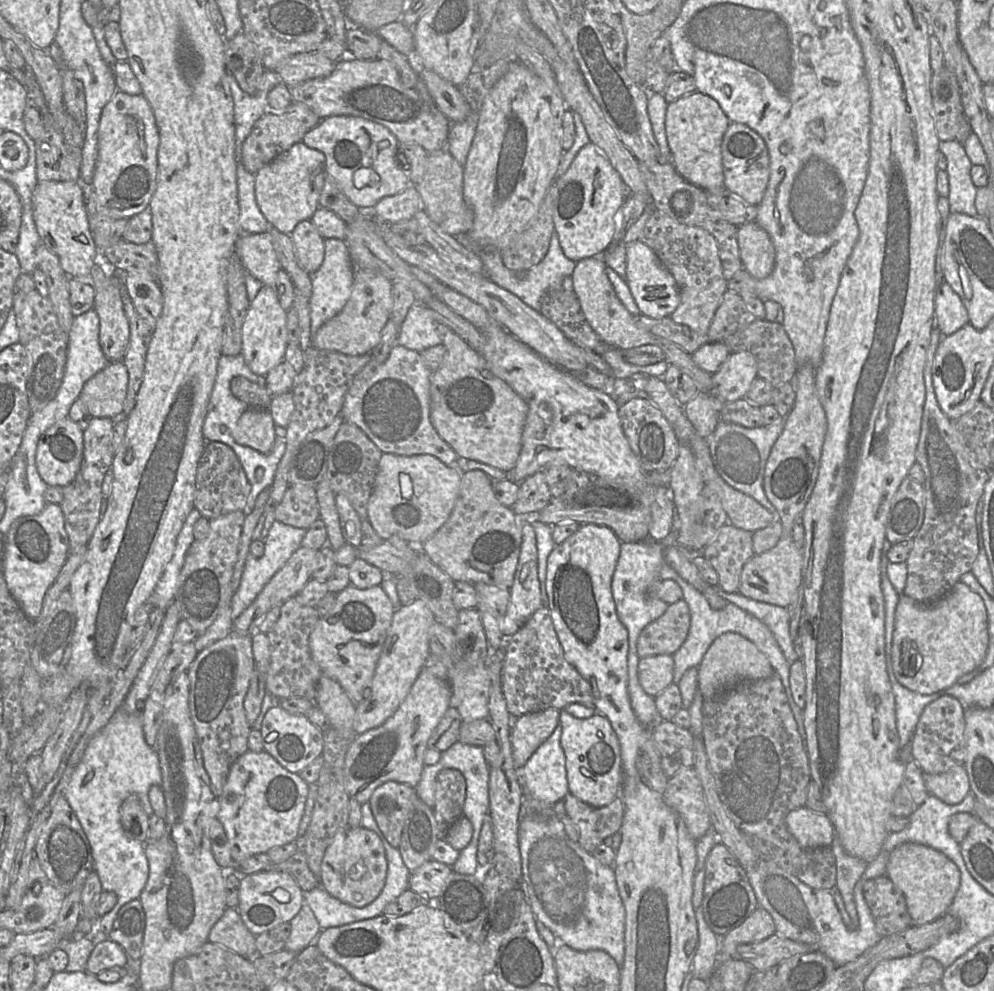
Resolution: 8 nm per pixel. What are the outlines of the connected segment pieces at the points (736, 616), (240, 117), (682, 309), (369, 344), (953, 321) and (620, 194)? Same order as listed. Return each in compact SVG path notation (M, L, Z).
M664 564L662 566L660 571L660 579L673 580L681 587L683 592L683 600L685 600L685 602L688 604L691 615L688 636L681 647L673 654L673 684L678 685L680 682L679 678L681 680L688 669L699 666L709 646L718 636L727 632L735 632L749 639L762 653L766 655L775 673L780 676L787 697L793 698L789 682L789 670L791 664L785 658L773 633L766 624L761 622L749 612L732 603L727 603L727 605L725 605L722 609L709 609L709 603L705 596L691 584L682 579L679 574L677 574L677 572L673 570L668 564Z
M265 70L257 92L249 95L240 88L233 74L228 73L227 78L234 103L235 147L242 149L255 122L269 111L268 93L283 81L275 71Z
M653 211L639 240L652 249L676 281L681 301L670 318L699 334L708 334L714 315L727 290L727 280L723 276L715 238L700 227L678 223L664 213Z
M355 267L353 290L349 300L339 314L318 329L312 337L312 345L318 349L337 351L350 356L371 353L379 344L382 330L391 318L392 285L393 282L380 273Z
M943 281L935 296L935 326L944 336L949 336L969 322L969 316L961 298Z
M591 142L576 155L567 171L558 177L554 201L554 230L565 256L574 261L602 255L613 243L616 216L628 190L608 158Z

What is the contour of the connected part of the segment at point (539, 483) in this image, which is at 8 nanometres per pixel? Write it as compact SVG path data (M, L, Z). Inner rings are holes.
M541 470L519 484L518 497L511 509L518 516L535 516L551 499L550 487Z

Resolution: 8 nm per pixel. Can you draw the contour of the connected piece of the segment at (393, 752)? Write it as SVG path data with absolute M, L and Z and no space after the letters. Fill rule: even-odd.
M422 668L404 701L382 725L357 735L345 756L343 782L348 796L359 804L368 803L373 791L388 781L416 789L424 764L427 742L451 706L448 679L441 679Z

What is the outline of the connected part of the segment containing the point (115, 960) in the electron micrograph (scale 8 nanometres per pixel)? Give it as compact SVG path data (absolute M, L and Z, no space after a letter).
M103 939L96 943L87 961L86 971L97 975L99 972L112 968L125 968L128 956L123 948L110 939Z

